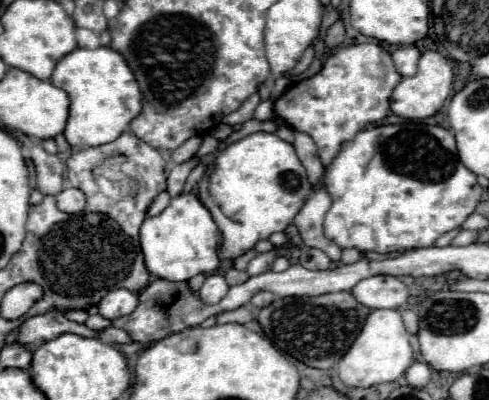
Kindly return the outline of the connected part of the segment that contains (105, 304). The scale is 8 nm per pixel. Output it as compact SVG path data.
M116 288L116 290L110 290L100 302L98 302L98 312L108 318L108 320L114 320L114 318L120 318L120 316L126 316L126 314L132 314L138 306L138 294L126 290L126 288Z

